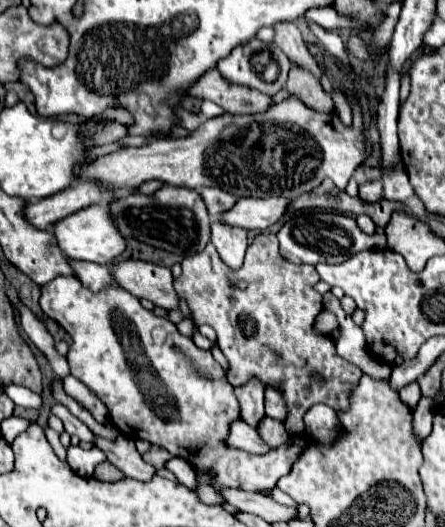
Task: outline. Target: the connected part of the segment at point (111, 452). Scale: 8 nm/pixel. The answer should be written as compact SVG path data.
M119 435L115 441L107 441L101 437L95 437L95 445L105 451L107 461L111 461L117 469L125 473L125 477L137 479L137 481L151 481L157 473L155 467L145 463L135 449L135 441L127 439L125 435Z

